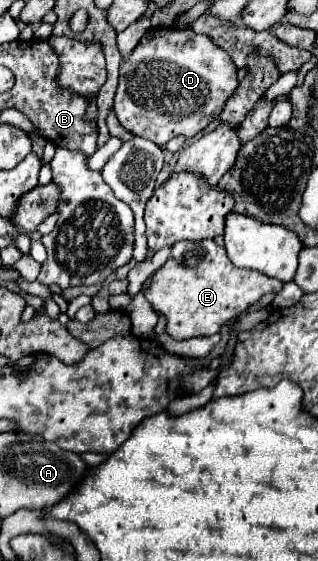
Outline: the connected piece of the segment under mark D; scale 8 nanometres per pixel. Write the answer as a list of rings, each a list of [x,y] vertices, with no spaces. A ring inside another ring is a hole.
[[[151,27],[119,65],[115,113],[127,131],[163,147],[177,135],[199,135],[215,113],[221,113],[237,85],[235,63],[211,37],[191,29]]]

